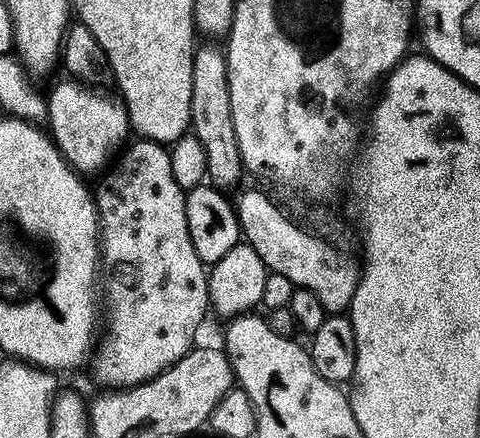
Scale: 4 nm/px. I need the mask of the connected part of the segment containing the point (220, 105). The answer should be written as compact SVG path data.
M198 47L193 54L193 81L191 82L192 135L205 148L205 170L208 183L215 188L230 190L243 176L239 146L235 138L235 126L231 118L231 98L227 82L225 53L218 48Z

